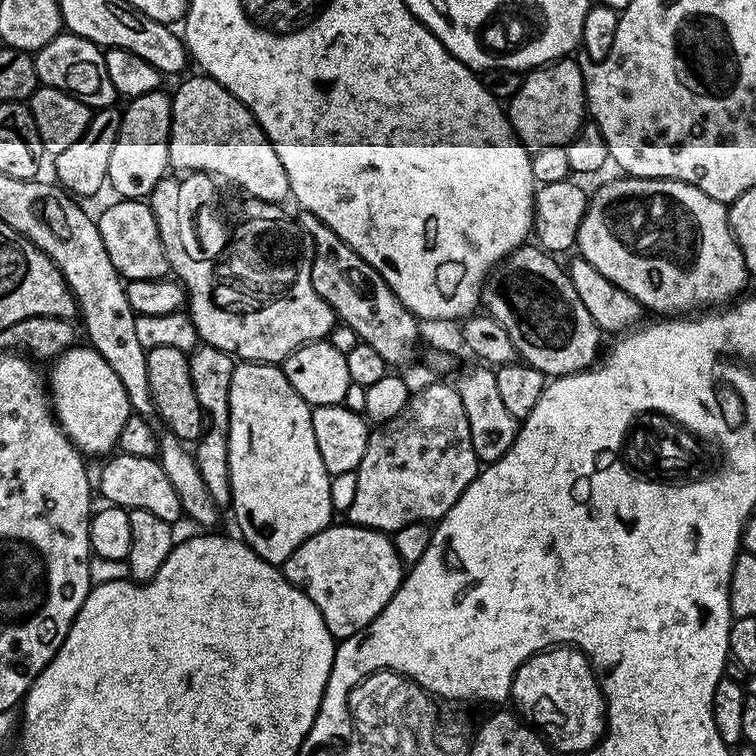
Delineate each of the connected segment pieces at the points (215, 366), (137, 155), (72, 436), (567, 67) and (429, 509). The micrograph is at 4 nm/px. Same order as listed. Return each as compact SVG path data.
M200 342L188 356L188 369L194 390L198 394L200 411L206 417L206 427L201 431L199 440L194 444L194 455L198 474L202 474L202 482L206 482L206 490L210 490L210 498L214 498L217 506L228 506L232 503L230 490L230 462L228 461L228 395L230 382L236 369L237 361L222 350Z
M164 90L131 97L128 109L123 109L118 138L110 153L108 184L117 197L138 200L152 195L154 186L164 179L169 171L168 139L172 129L172 98Z
M90 346L67 348L55 357L52 366L52 373L47 373L46 384L50 389L50 403L60 429L85 457L107 457L119 445L126 418L133 415L130 398L118 374L114 374L110 362L106 362L106 358L102 358L102 354Z
M565 58L554 60L542 68L533 68L520 81L520 89L507 101L506 111L508 121L516 132L516 139L529 150L542 146L565 145L576 137L586 120L586 101L584 99L584 74L581 65L575 64L575 59Z
M428 384L409 395L406 406L394 418L373 427L368 434L366 454L356 467L356 489L348 504L347 523L379 532L393 533L402 526L439 522L458 502L458 498L470 486L478 471L474 454L474 442L470 438L470 422L466 422L466 410L458 390L451 384Z

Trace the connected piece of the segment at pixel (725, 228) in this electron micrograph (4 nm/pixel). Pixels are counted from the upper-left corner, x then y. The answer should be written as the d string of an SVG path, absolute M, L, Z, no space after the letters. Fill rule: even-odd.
M629 175L620 179L624 180L608 180L596 193L591 193L580 229L576 231L575 247L578 252L580 248L579 255L586 262L590 262L590 266L594 266L594 270L598 270L598 274L610 278L610 282L614 282L614 286L626 290L626 294L630 294L640 303L641 309L648 311L649 308L652 312L664 312L660 314L668 318L675 317L677 314L696 314L701 310L712 310L717 306L724 306L735 301L743 293L740 291L743 290L744 283L749 283L750 277L748 268L744 265L742 250L730 230L725 201L710 198L710 194L702 194L702 190L698 190L698 186L690 186L681 180L651 180Z

